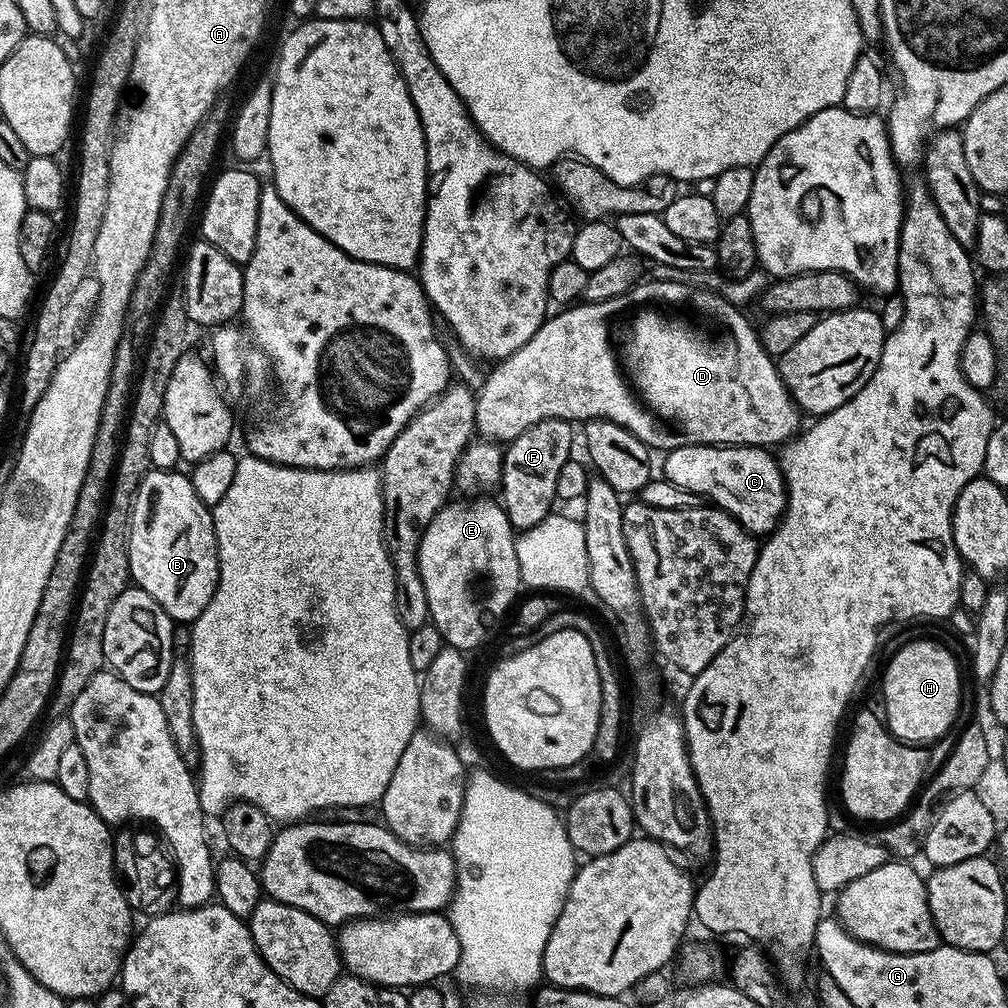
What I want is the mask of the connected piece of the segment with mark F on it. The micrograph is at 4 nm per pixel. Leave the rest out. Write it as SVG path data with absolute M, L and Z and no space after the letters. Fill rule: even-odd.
M548 419L530 426L518 434L518 438L507 441L503 449L504 465L498 493L513 529L538 526L538 522L542 522L553 511L552 504L557 503L558 474L573 455L572 428L569 421Z

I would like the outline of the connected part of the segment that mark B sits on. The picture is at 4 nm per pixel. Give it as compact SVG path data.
M149 470L136 488L128 517L128 561L130 580L135 587L146 590L173 622L194 622L210 606L220 577L220 559L212 509L194 494L194 486L180 470Z

